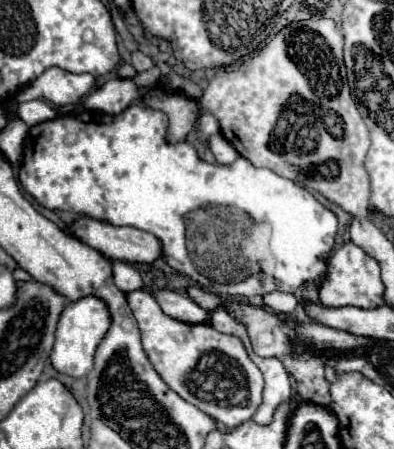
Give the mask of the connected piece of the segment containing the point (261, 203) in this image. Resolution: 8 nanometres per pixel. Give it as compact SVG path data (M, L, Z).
M129 105L123 113L119 115L107 115L103 111L89 111L89 109L81 109L75 113L67 113L67 115L59 115L51 121L33 125L27 133L27 139L23 143L23 165L19 167L19 183L23 185L23 189L45 209L59 209L59 211L73 211L73 213L83 213L89 215L93 219L99 221L107 221L111 225L129 225L129 227L137 227L141 231L147 231L151 235L155 235L161 241L161 253L163 253L163 261L173 267L175 271L189 275L193 281L203 281L203 277L199 277L199 273L195 273L195 265L191 265L191 257L187 257L187 225L183 225L183 217L187 217L187 213L191 213L191 209L199 209L199 205L235 205L235 209L243 209L243 213L251 213L251 221L267 221L267 225L271 225L271 249L275 249L275 273L271 273L271 277L267 277L267 273L259 273L259 277L247 277L247 281L239 281L239 285L227 285L227 293L231 295L245 295L245 297L253 297L253 295L267 295L273 291L285 291L285 293L295 293L305 281L321 281L325 277L327 271L327 255L331 251L331 247L335 245L335 233L337 233L337 219L335 215L325 209L307 189L299 187L297 183L275 175L271 169L257 169L253 167L245 157L239 157L235 163L231 165L211 165L207 161L201 161L197 155L197 149L189 143L189 141L179 141L179 143L171 143L167 141L167 127L169 127L169 119L163 111L155 111L151 107L145 105Z

